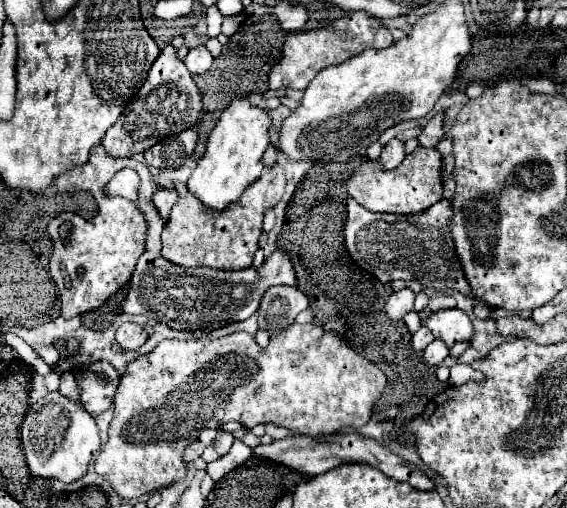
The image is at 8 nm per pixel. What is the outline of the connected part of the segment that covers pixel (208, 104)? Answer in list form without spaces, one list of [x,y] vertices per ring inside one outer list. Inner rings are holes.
[[[261,17],[261,23],[241,23],[241,29],[229,39],[227,45],[223,45],[223,51],[219,57],[215,57],[209,71],[203,75],[195,75],[195,83],[201,91],[203,99],[203,115],[199,119],[199,141],[193,151],[193,157],[201,157],[207,145],[207,137],[213,131],[219,115],[229,105],[229,101],[237,95],[249,95],[249,93],[265,93],[269,91],[267,79],[269,71],[275,67],[275,63],[281,59],[281,49],[285,43],[285,33],[279,29],[273,17]]]

